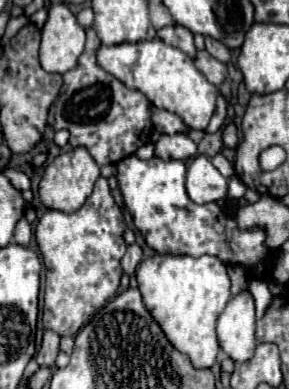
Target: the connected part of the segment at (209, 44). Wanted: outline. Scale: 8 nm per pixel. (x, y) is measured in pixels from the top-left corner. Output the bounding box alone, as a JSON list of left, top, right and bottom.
[206,37,230,63]

